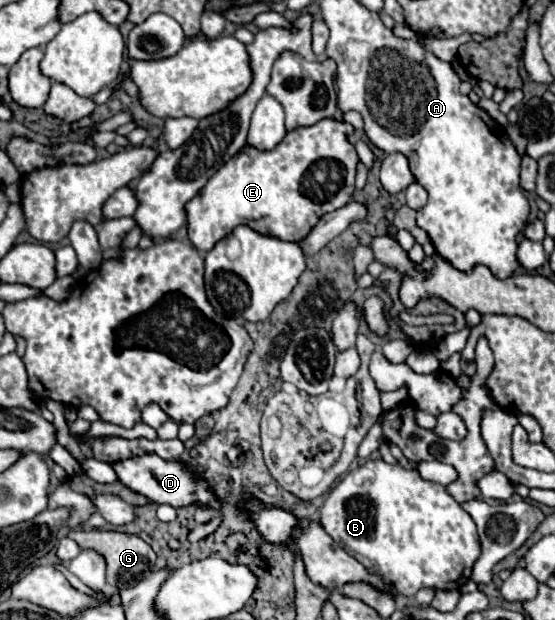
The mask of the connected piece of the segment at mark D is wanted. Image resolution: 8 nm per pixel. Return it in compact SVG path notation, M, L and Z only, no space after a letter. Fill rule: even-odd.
M145 454L141 458L129 458L125 462L117 462L113 464L113 468L117 470L119 480L127 488L147 496L149 500L157 504L169 504L173 508L181 508L191 502L197 502L201 506L209 506L215 510L221 508L221 500L213 494L211 486L205 480L197 480L197 474L189 472L181 462L165 462L163 458L157 458L155 454Z

